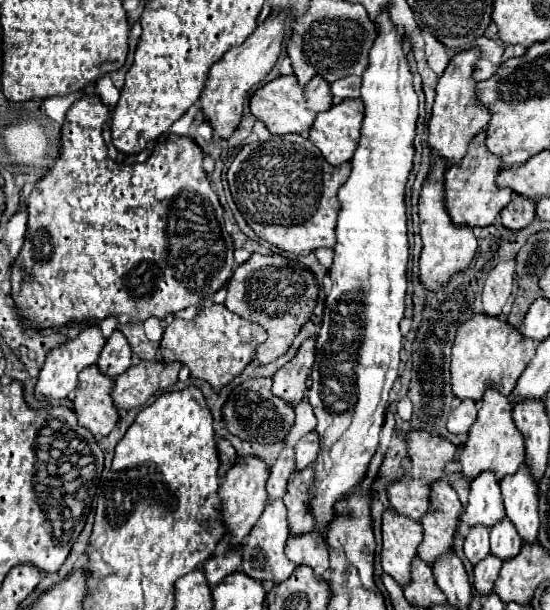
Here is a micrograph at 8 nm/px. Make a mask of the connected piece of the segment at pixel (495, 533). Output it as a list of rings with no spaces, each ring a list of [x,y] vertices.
[[[503,517],[491,527],[491,553],[503,561],[507,561],[507,557],[515,557],[521,549],[521,543],[523,541],[509,517]]]

